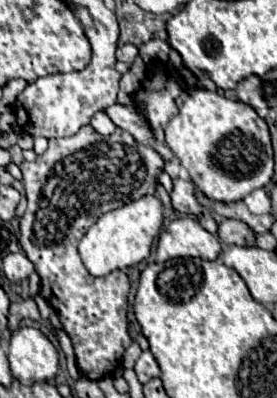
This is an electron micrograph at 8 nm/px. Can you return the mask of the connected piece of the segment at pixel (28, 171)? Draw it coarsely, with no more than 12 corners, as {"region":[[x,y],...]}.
{"region":[[86,125],[20,169],[20,245],[100,381],[132,343],[124,271],[78,255],[90,217],[156,195],[164,159]]}

